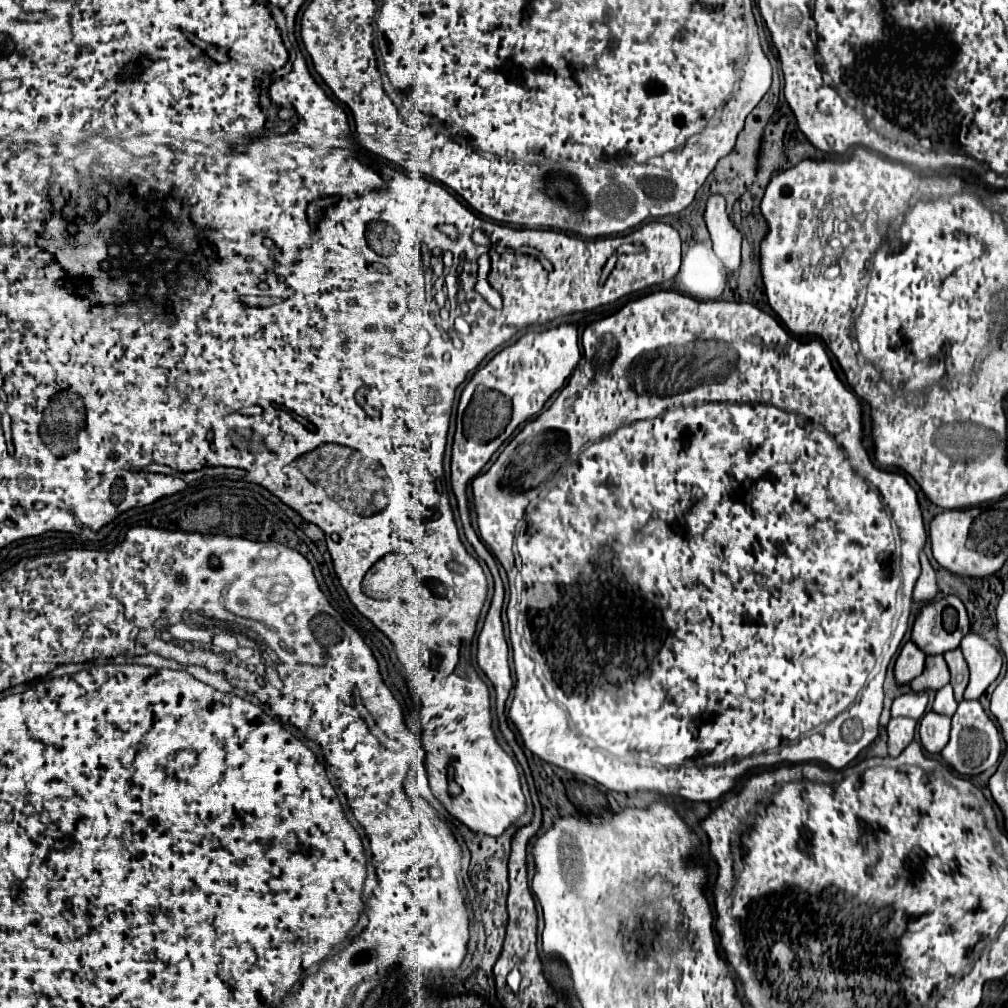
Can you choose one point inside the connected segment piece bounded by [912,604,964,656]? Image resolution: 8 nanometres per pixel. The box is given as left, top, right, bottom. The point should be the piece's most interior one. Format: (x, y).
(928, 634)

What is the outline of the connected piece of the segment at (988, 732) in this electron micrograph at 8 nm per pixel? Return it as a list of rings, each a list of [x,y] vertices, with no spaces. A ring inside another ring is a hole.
[[[962,700],[958,704],[956,714],[952,716],[952,732],[950,732],[950,742],[942,750],[942,758],[958,772],[964,776],[974,776],[990,766],[994,766],[1000,758],[1002,752],[1002,734],[996,728],[996,724],[988,718],[984,708],[980,706],[978,700]]]

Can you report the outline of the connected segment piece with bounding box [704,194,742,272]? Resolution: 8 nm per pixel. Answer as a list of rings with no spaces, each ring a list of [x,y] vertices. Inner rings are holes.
[[[720,194],[710,196],[706,206],[706,226],[710,230],[714,252],[722,260],[728,272],[736,272],[740,266],[740,246],[742,246],[742,234],[732,224],[728,212],[726,212],[726,200]]]

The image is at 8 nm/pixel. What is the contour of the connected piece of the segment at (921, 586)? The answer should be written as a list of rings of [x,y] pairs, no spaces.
[[[922,552],[920,562],[922,562],[922,574],[920,574],[920,578],[916,582],[916,588],[914,588],[914,602],[928,604],[928,602],[932,602],[936,598],[936,592],[938,592],[936,572],[930,566],[930,562],[928,562],[928,558],[926,558],[924,552]]]

